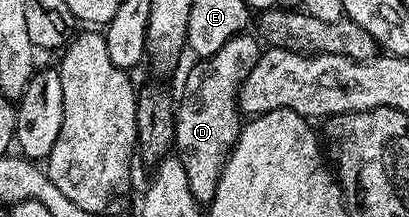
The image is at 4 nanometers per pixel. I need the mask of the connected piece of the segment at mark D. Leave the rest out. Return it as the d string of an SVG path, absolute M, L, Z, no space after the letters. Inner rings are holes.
M254 35L234 36L225 42L225 46L221 46L221 50L217 50L217 54L196 59L196 64L188 70L183 80L183 97L178 97L175 109L173 152L179 157L181 166L185 166L189 190L193 190L193 198L197 201L211 201L217 190L227 156L239 137L239 89L253 66L257 66L260 51L260 41Z

